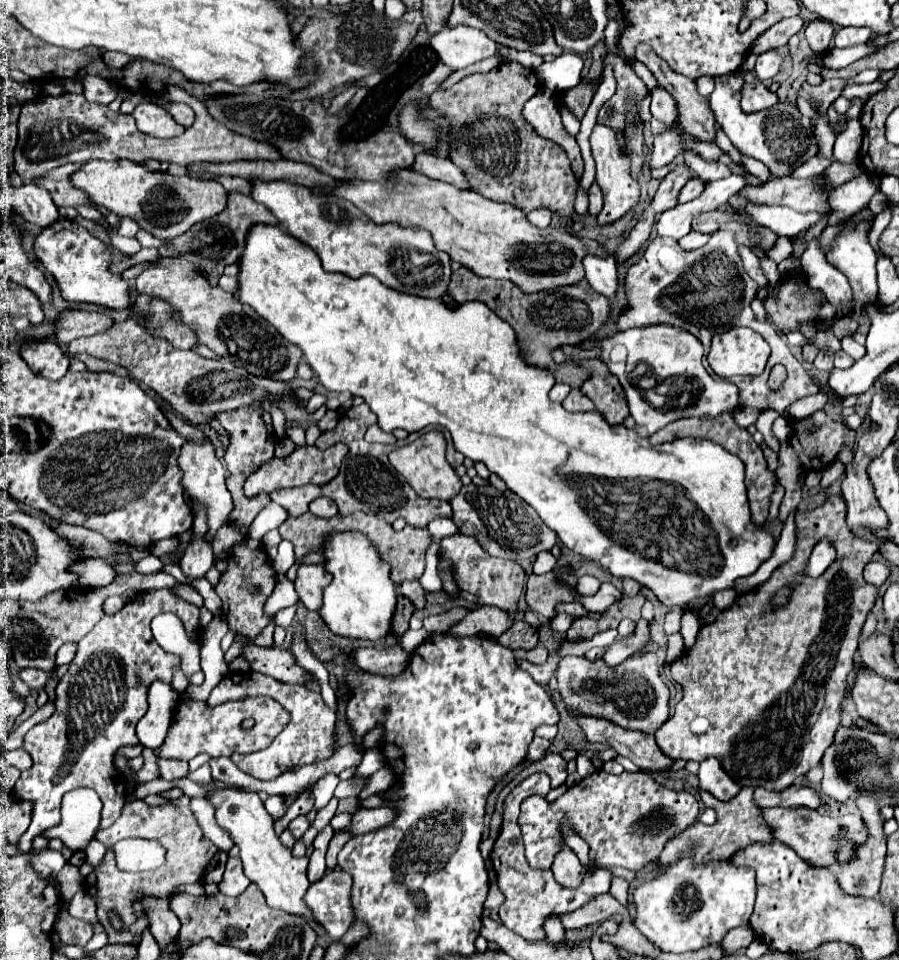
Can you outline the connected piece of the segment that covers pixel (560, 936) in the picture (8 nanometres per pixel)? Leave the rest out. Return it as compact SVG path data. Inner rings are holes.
M555 917L553 921L547 921L547 923L545 923L545 931L549 933L549 939L551 939L553 943L569 941L569 939L565 937L565 927L561 925L561 919L559 919L559 917Z

